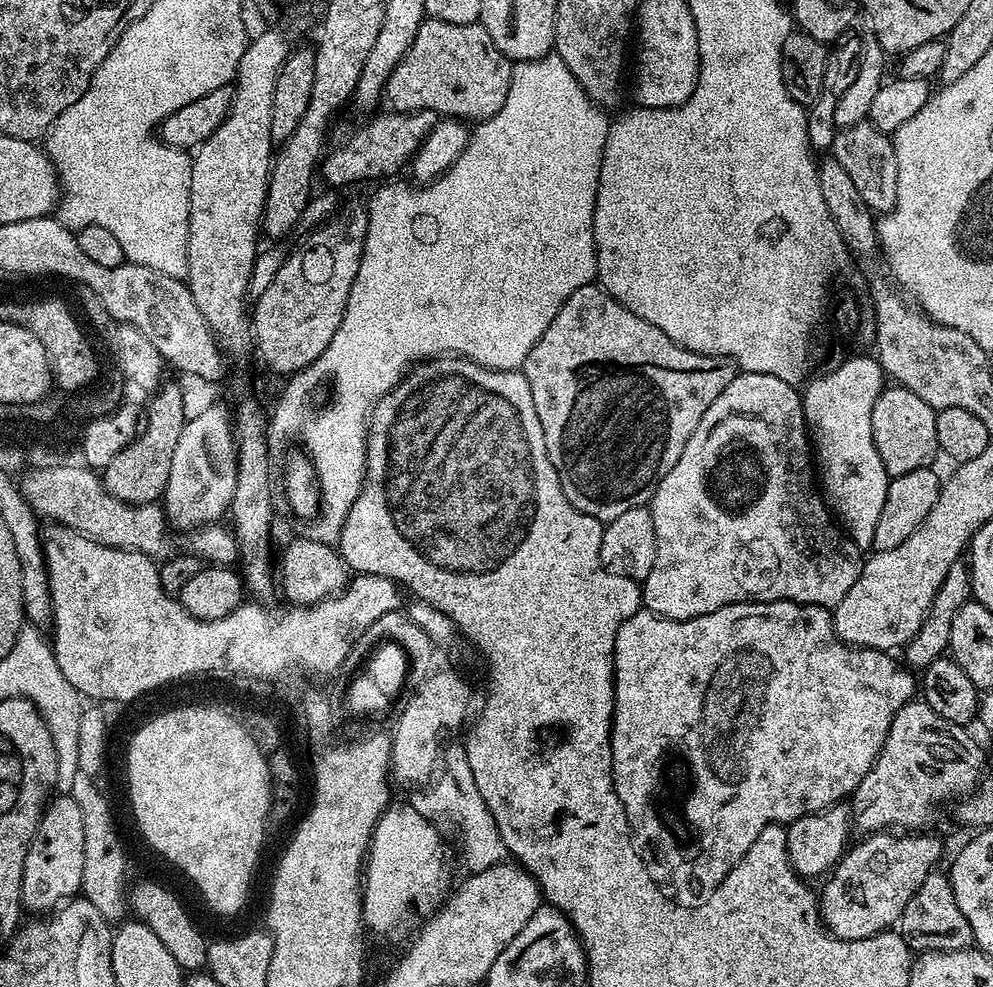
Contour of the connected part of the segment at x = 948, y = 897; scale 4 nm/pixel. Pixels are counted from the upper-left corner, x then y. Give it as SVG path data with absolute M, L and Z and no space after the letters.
M933 870L914 890L914 898L906 902L906 910L902 910L898 921L900 937L907 942L913 953L922 952L949 952L973 947L974 941L970 922L966 922L966 914L958 910L958 902L954 902L954 890L947 875L940 870Z

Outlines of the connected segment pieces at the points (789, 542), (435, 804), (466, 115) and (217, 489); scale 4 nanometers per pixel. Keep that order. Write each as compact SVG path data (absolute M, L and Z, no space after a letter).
M741 371L710 402L710 410L702 414L702 422L698 422L698 430L686 442L686 450L682 450L682 458L674 462L670 474L662 478L656 487L656 493L650 501L654 518L654 538L656 539L656 561L650 574L642 581L642 604L655 616L664 616L668 620L689 620L702 614L710 614L722 606L742 604L758 600L793 600L799 604L820 604L822 607L835 609L842 598L846 598L846 590L854 586L860 577L862 567L862 550L847 535L842 534L829 507L824 502L817 477L814 475L814 456L810 451L810 433L804 422L804 402L801 393L782 378L774 378L774 374L758 374Z
M457 742L449 748L447 745L443 749L442 767L439 772L427 785L428 792L413 791L416 793L410 796L410 802L414 810L418 810L422 818L431 820L437 826L449 824L460 835L460 844L464 847L464 860L468 863L469 873L485 872L498 864L505 863L506 853L502 834L498 834L498 822L494 822L494 814L490 814L490 806L486 806L482 794L478 794L478 786L474 786L474 773L470 770L470 758L466 758L463 743Z
M428 18L418 34L414 34L408 55L398 62L398 66L394 66L394 74L390 74L388 79L386 100L392 103L389 105L393 112L430 110L444 118L459 118L464 122L483 121L498 114L502 102L506 102L506 94L510 94L513 65L513 61L508 60L498 46L494 46L483 24L455 24Z
M212 404L197 416L189 415L174 446L170 482L166 482L162 497L162 507L169 525L173 529L195 530L227 517L234 498L234 482L237 480L236 437L229 410L227 412L220 404Z

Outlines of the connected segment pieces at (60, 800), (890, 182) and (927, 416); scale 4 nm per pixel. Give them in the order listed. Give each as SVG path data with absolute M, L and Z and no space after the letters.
M53 795L49 799L32 841L28 843L22 870L20 903L32 914L48 914L73 899L81 891L83 876L83 824L81 807L70 795Z
M862 120L854 126L837 131L830 156L842 162L846 174L850 174L854 187L862 193L862 199L866 201L866 206L872 208L873 213L891 212L898 194L898 162L889 133L878 130L868 120Z
M888 386L881 392L872 411L872 433L878 458L882 458L882 466L886 466L889 477L910 474L910 470L927 468L937 463L936 414L937 409L922 402L922 398L910 390Z

